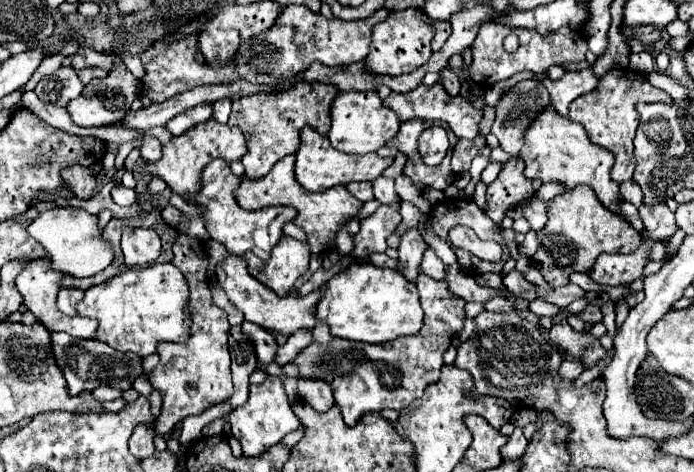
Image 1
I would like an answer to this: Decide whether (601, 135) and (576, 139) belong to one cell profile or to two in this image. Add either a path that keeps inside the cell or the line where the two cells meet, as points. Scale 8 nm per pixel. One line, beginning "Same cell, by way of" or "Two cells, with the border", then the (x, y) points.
Two cells, with the border (569, 118), (584, 127), (592, 143), (605, 147), (614, 154), (615, 163), (610, 177), (612, 181), (619, 184)

